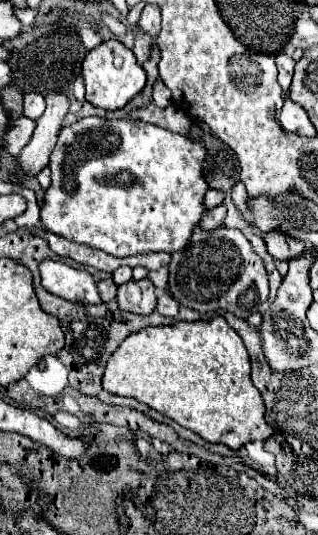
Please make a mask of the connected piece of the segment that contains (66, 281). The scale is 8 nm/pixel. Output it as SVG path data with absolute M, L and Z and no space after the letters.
M42 260L38 264L42 286L68 302L100 302L100 294L92 274L86 270L76 270L56 260Z

